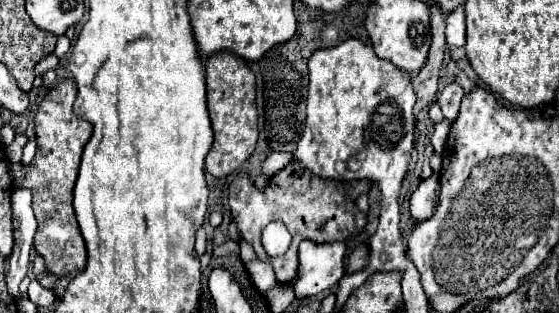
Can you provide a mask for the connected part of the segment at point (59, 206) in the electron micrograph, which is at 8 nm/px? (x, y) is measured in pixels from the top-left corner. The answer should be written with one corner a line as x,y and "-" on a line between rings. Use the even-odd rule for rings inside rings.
71,79
61,81
53,91
49,91
37,113
35,113
35,135
37,135
37,155
29,163
35,173
35,191
33,193
33,211
37,215
37,233
35,233
35,251
43,255
47,267
59,275
73,275
81,271
87,263
87,251
79,225
73,211
73,185
77,181
79,161
85,143
91,137
91,123
77,119
73,113
73,101
77,97
77,87

